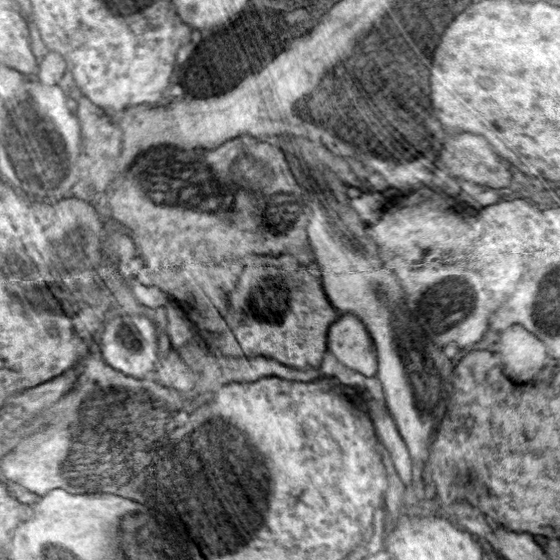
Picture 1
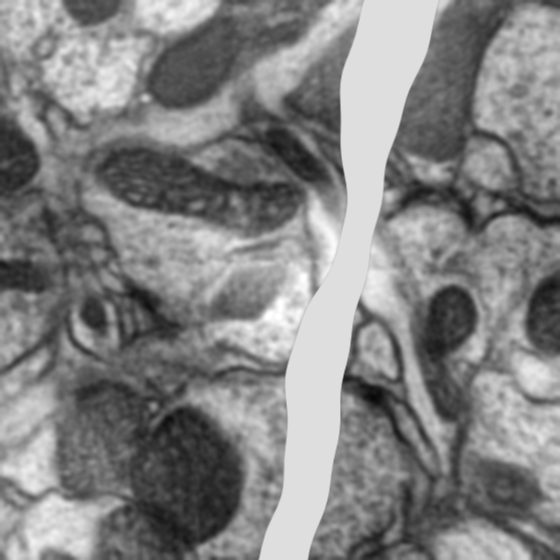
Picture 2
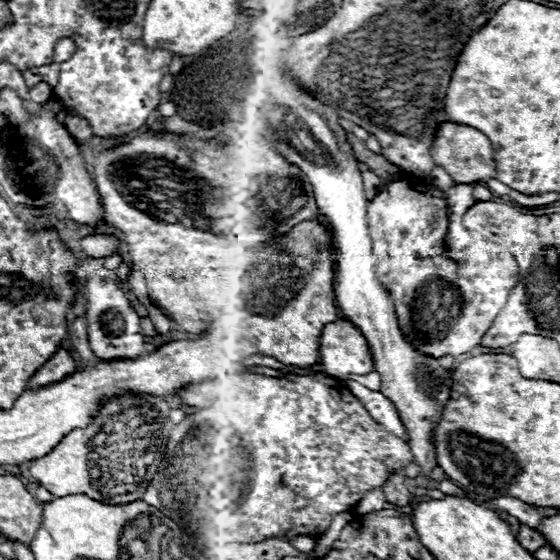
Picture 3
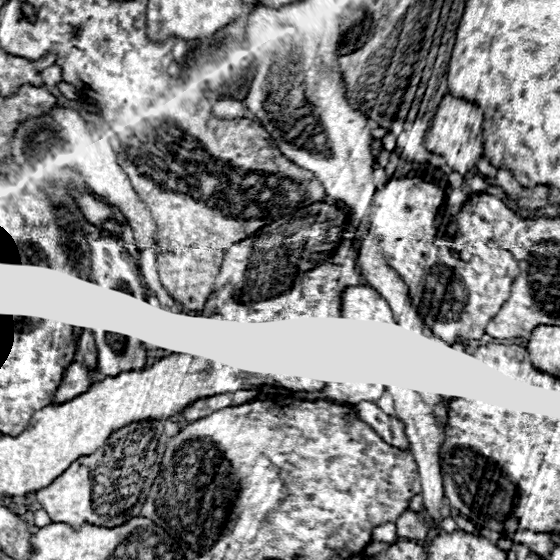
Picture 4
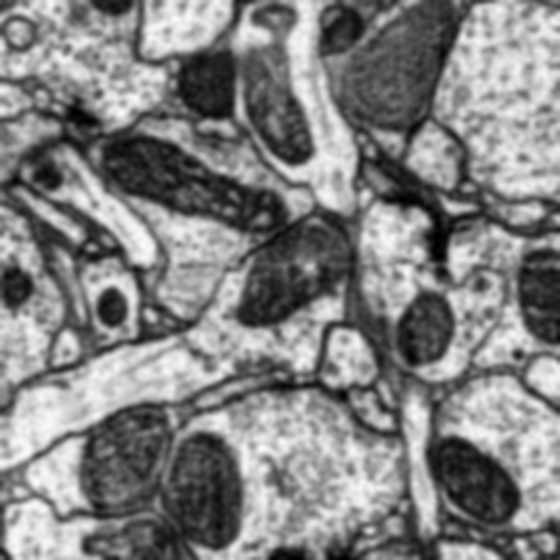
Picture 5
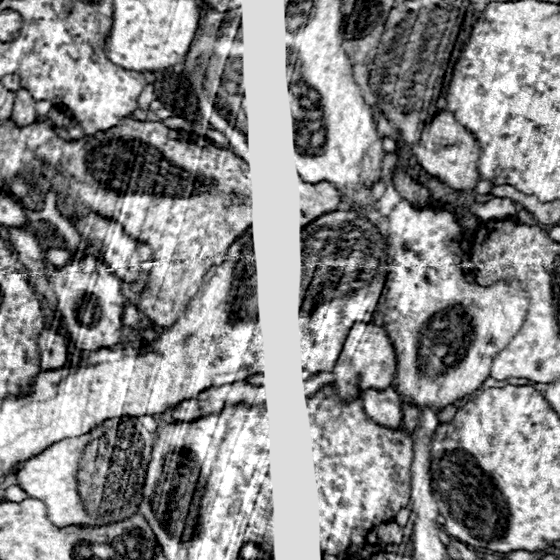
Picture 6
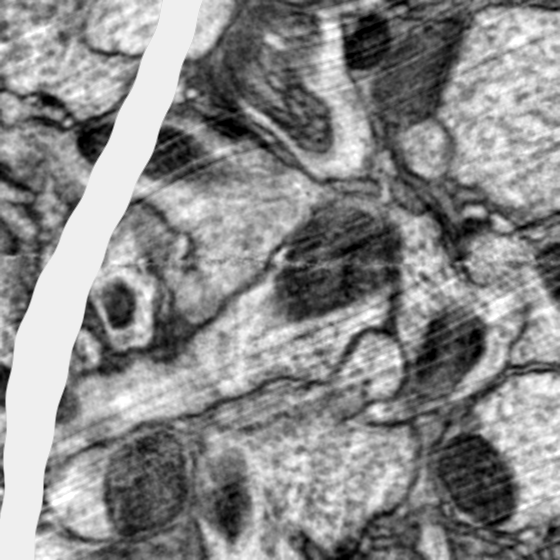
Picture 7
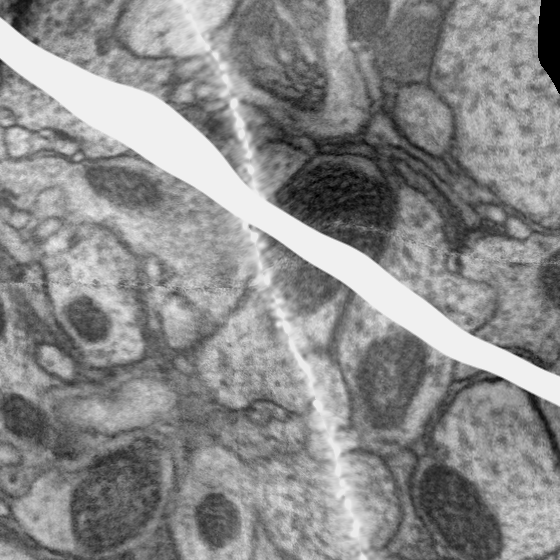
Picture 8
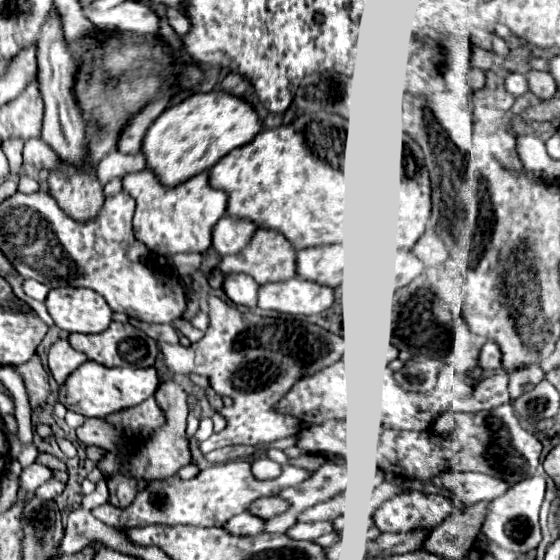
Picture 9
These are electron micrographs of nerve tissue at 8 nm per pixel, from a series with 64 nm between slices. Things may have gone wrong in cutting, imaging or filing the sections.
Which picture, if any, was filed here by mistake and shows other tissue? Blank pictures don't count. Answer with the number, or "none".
9

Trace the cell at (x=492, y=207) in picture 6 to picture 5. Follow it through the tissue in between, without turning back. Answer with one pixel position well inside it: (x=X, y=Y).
(x=456, y=209)

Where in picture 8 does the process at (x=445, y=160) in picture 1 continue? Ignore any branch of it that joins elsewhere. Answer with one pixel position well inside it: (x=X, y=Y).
(x=422, y=118)

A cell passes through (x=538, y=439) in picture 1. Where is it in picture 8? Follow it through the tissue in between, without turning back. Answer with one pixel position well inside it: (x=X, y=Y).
(x=499, y=496)

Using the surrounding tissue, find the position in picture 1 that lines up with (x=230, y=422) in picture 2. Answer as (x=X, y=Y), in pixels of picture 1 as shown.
(x=260, y=436)

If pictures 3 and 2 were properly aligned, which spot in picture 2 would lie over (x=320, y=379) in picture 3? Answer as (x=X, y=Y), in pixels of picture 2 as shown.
(x=352, y=388)

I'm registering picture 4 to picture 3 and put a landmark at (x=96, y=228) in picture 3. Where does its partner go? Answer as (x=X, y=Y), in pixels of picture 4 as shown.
(x=110, y=195)

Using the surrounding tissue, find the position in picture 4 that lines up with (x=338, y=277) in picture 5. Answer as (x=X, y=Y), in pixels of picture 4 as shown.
(x=348, y=245)

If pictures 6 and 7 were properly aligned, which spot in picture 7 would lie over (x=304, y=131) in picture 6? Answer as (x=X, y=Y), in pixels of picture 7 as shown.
(x=311, y=136)

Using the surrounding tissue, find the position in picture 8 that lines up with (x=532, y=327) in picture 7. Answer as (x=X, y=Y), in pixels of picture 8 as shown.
(x=502, y=316)

